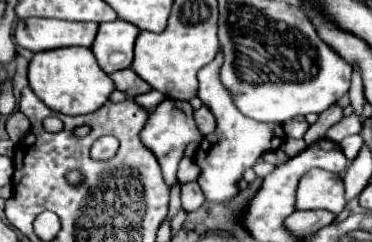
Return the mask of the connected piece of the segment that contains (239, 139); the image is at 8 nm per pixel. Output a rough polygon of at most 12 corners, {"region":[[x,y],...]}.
{"region":[[222,53],[198,73],[198,97],[218,121],[194,155],[208,201],[284,141],[282,125],[244,117],[218,79]]}

